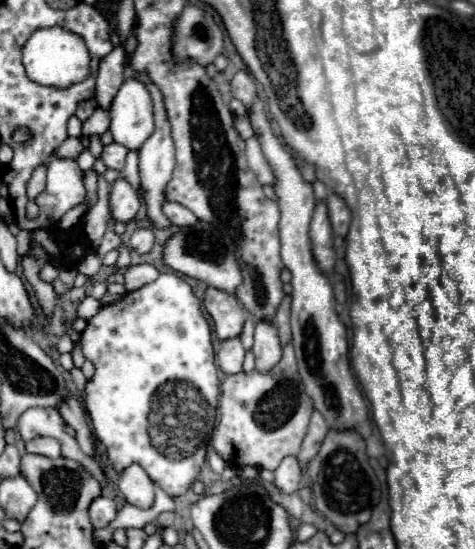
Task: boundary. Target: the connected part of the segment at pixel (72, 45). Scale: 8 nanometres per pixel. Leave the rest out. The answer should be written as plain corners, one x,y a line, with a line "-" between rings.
50,26
40,28
32,32
32,36
22,46
22,64
26,68
26,74
32,82
52,88
68,88
76,82
82,82
90,74
90,52
84,44
84,38
64,30
62,26

